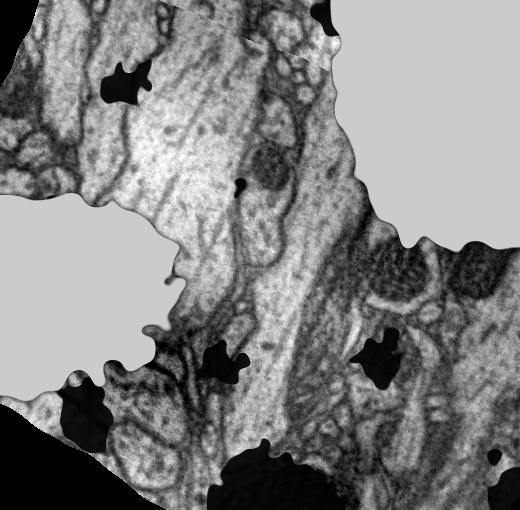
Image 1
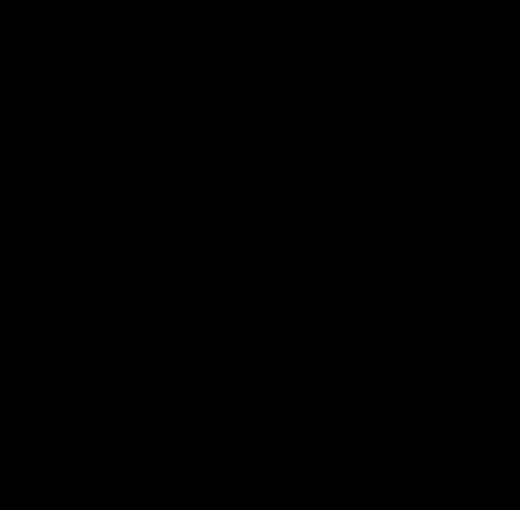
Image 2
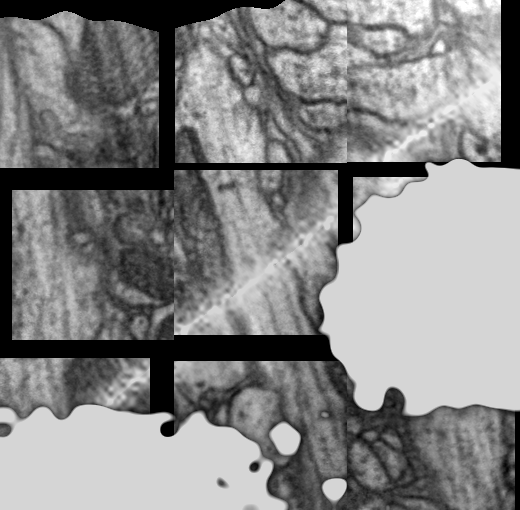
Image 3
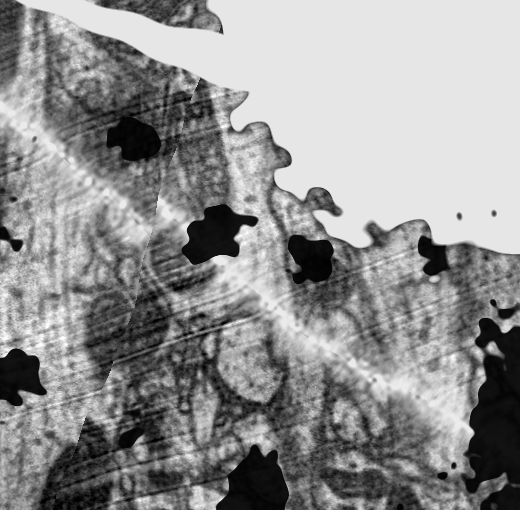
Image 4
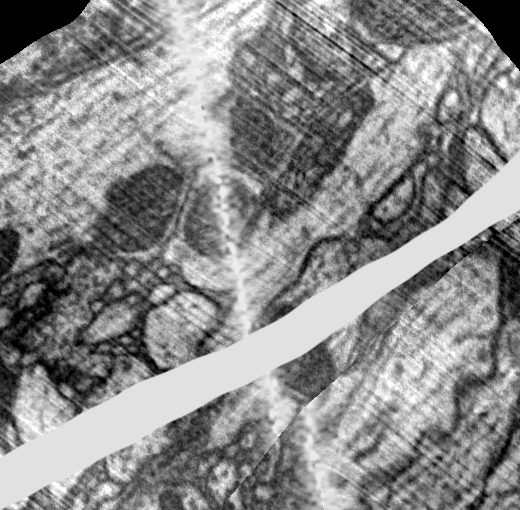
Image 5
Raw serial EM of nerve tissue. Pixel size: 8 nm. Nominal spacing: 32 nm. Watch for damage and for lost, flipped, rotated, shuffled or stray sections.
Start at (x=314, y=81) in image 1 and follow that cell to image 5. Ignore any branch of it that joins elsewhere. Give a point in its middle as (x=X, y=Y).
(x=222, y=479)

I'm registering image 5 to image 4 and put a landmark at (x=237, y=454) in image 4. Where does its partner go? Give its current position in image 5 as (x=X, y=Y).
(x=98, y=376)

